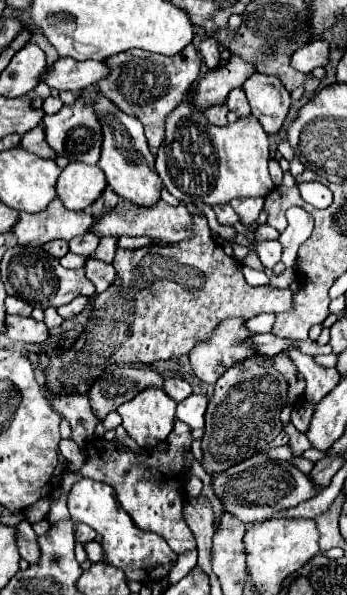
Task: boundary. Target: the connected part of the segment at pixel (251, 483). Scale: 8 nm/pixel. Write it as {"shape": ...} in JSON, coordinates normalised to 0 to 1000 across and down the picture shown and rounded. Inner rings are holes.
{"shape":[[[758,761],[654,788],[648,795],[620,795],[614,822],[620,822],[620,832],[637,839],[637,845],[648,849],[654,862],[677,866],[706,882],[764,876],[793,859],[850,852],[919,829],[908,825],[908,815],[885,808],[885,798],[867,795],[856,785],[844,785],[833,775],[798,778],[769,771]]]}

